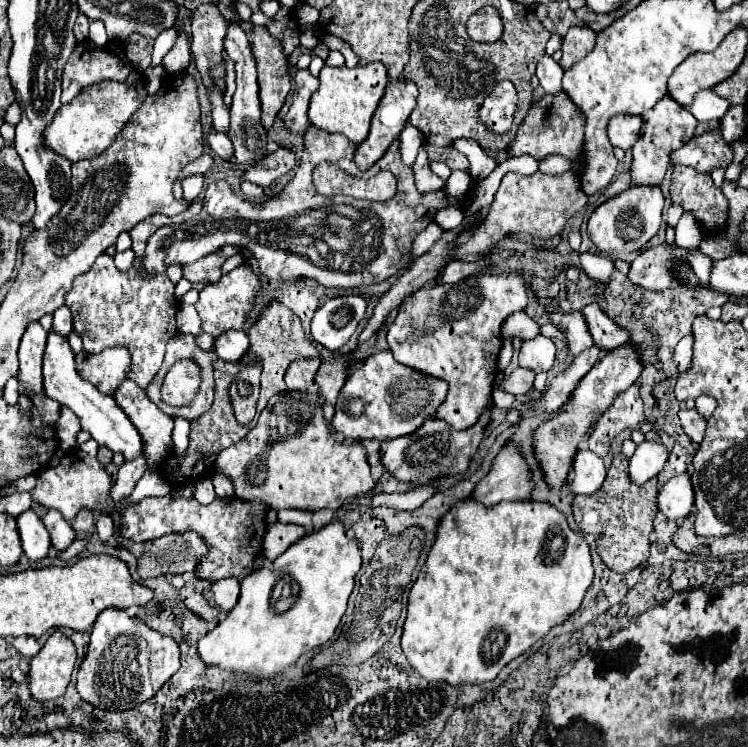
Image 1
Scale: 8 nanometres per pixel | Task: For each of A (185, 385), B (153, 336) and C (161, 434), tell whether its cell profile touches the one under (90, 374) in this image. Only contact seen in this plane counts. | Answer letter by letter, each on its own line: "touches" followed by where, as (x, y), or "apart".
A: apart
B: touches (111, 347)
C: touches (118, 386)

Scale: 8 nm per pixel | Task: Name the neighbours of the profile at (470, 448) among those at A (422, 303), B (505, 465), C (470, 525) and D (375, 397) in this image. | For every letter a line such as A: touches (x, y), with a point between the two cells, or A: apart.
A: touches (459, 429)
B: apart
C: apart
D: touches (409, 433)

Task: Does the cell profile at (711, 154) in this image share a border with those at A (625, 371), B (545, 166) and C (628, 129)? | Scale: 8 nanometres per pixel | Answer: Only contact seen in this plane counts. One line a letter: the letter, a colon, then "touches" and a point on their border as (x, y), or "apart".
A: apart
B: apart
C: apart

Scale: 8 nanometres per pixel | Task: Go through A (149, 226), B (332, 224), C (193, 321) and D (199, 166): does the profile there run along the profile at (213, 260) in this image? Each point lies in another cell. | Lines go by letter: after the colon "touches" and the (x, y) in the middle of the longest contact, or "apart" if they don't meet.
A: apart
B: touches (198, 260)
C: apart
D: apart

